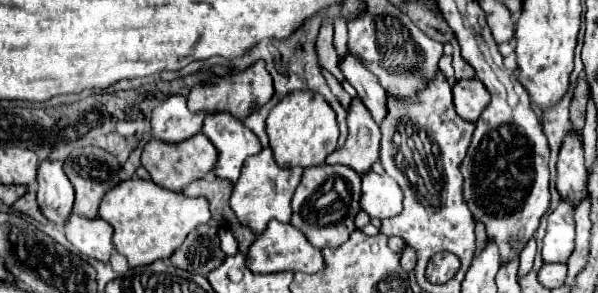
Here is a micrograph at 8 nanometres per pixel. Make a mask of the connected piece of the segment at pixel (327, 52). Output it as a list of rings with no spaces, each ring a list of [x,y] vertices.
[[[324,23],[322,29],[320,29],[320,35],[318,35],[318,43],[316,43],[316,49],[320,53],[320,63],[324,69],[328,69],[340,83],[344,81],[344,75],[338,67],[338,57],[336,57],[336,51],[334,51],[334,45],[332,45],[332,23]]]

